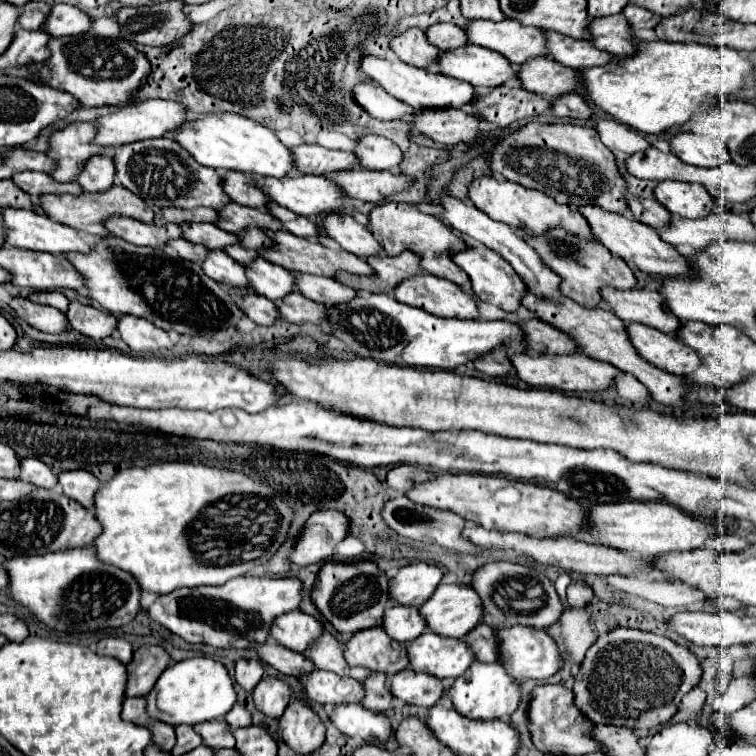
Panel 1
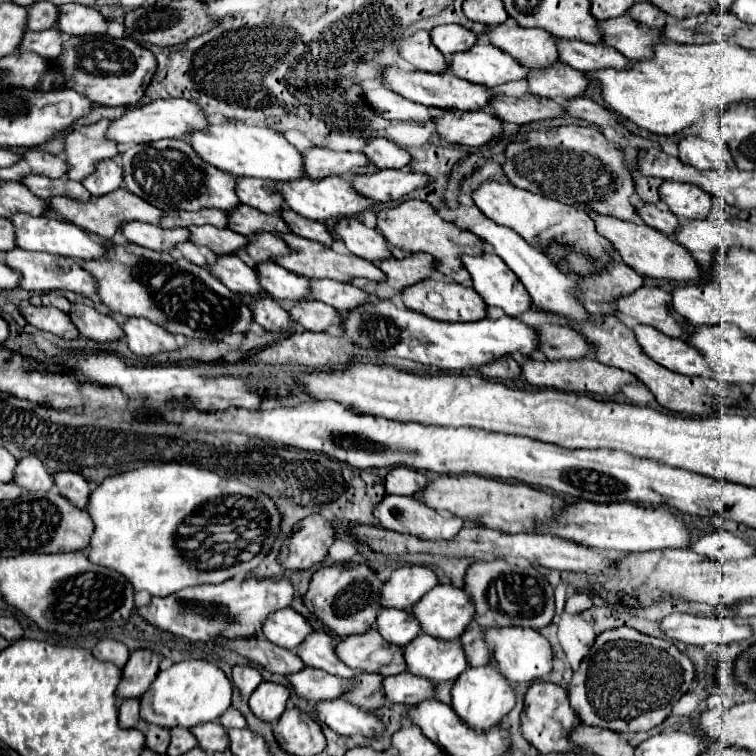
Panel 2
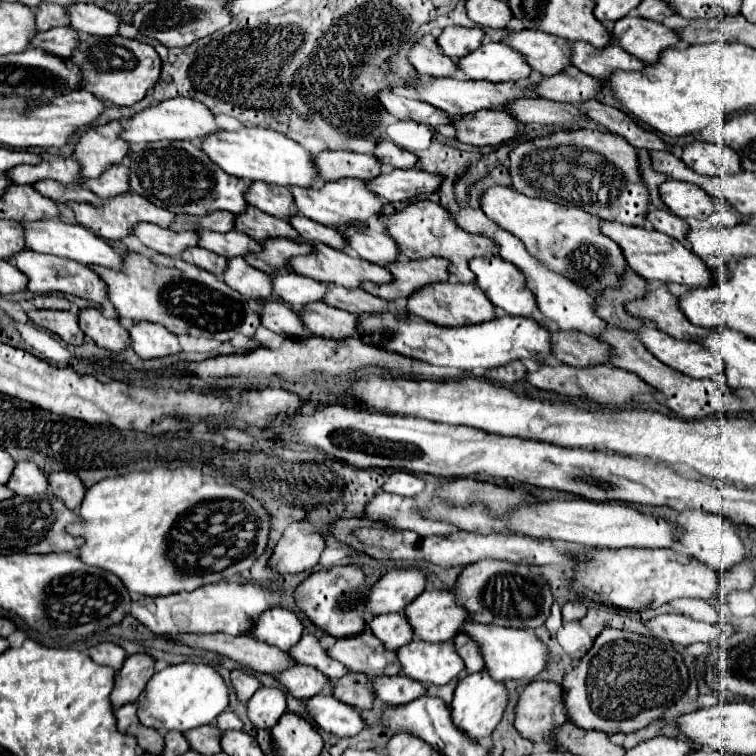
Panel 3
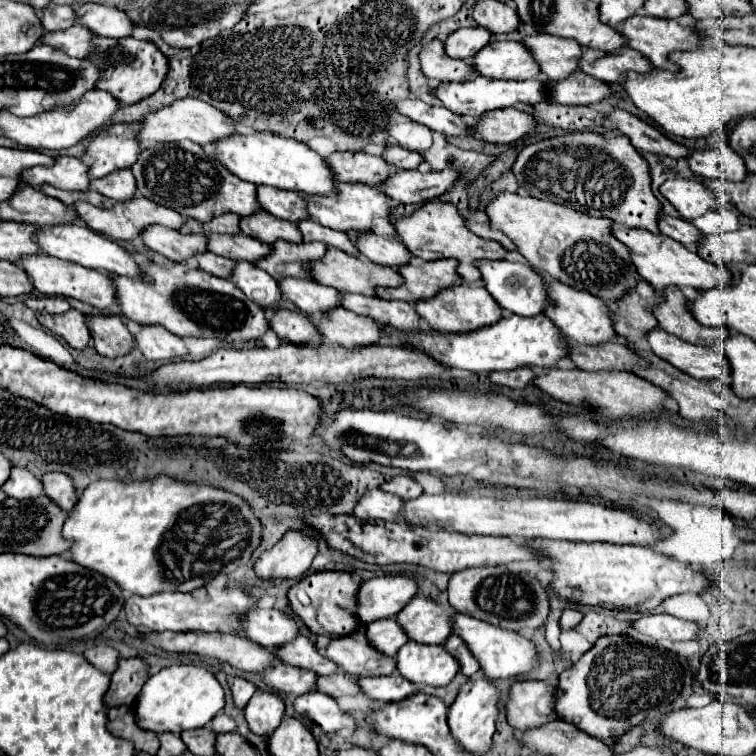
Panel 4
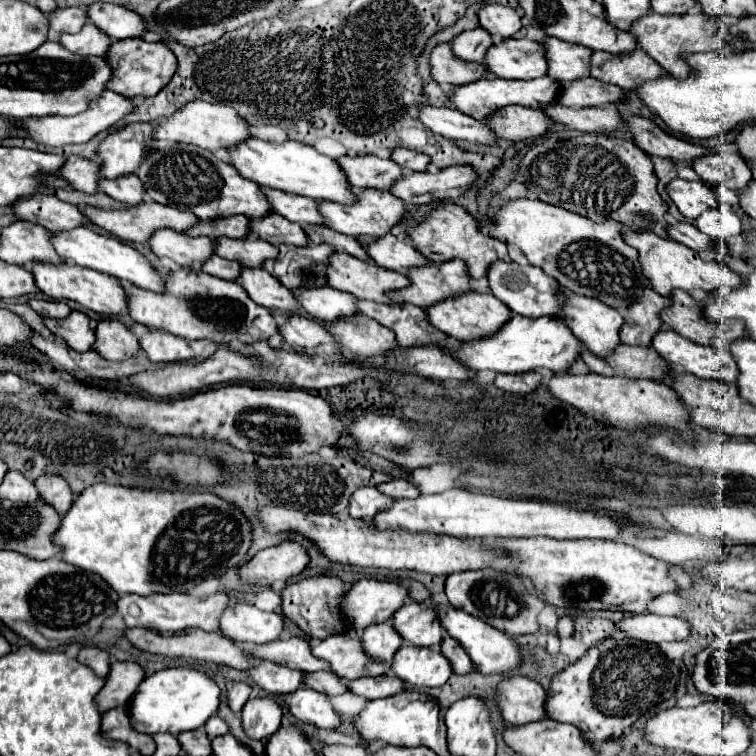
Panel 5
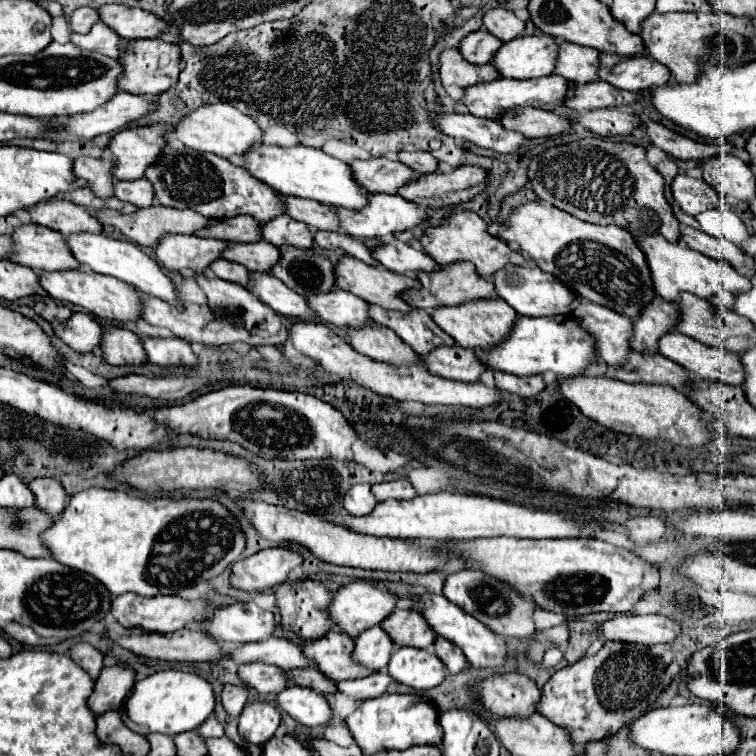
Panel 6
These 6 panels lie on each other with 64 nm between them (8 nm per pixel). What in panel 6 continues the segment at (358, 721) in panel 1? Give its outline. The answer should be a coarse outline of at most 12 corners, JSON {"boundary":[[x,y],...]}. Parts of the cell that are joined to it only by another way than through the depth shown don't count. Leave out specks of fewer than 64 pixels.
{"boundary":[[290,686],[276,706],[304,726],[328,726],[332,710],[324,694]]}

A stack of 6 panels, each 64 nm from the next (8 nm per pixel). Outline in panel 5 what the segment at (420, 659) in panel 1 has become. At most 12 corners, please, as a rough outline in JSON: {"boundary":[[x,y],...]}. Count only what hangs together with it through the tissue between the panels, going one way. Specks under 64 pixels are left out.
{"boundary":[[402,644],[392,670],[408,686],[444,686],[450,660]]}

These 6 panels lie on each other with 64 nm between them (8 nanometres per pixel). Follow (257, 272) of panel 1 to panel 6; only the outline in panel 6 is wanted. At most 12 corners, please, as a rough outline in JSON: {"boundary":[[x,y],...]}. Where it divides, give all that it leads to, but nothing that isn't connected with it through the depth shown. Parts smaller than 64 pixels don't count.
{"boundary":[[338,288],[308,294],[320,320],[356,328],[370,320],[368,304]]}

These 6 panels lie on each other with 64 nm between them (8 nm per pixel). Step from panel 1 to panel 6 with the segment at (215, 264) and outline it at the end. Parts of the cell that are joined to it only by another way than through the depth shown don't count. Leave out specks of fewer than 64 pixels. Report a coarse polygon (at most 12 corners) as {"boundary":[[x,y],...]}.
{"boundary":[[252,272],[248,290],[294,320],[312,320],[304,296],[270,272]]}

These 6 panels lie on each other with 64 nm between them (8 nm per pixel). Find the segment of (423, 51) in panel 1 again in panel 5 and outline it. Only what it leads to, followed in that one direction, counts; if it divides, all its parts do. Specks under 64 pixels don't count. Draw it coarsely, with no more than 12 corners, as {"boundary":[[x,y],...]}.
{"boundary":[[448,44],[430,52],[438,84],[460,86],[484,78],[482,64],[456,58]]}

